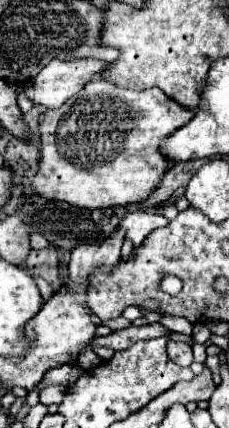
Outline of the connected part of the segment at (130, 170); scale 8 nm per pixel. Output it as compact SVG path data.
M104 79L88 81L78 93L76 101L68 99L60 109L48 109L40 115L40 161L32 179L32 191L44 199L66 201L82 209L116 207L138 203L158 187L168 169L168 161L160 155L160 139L188 123L192 111L168 99L160 89L118 89Z

